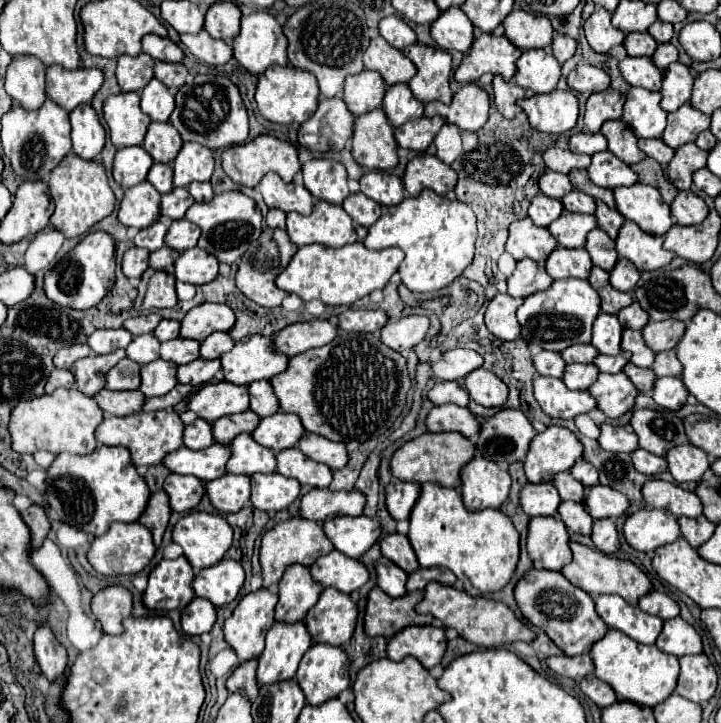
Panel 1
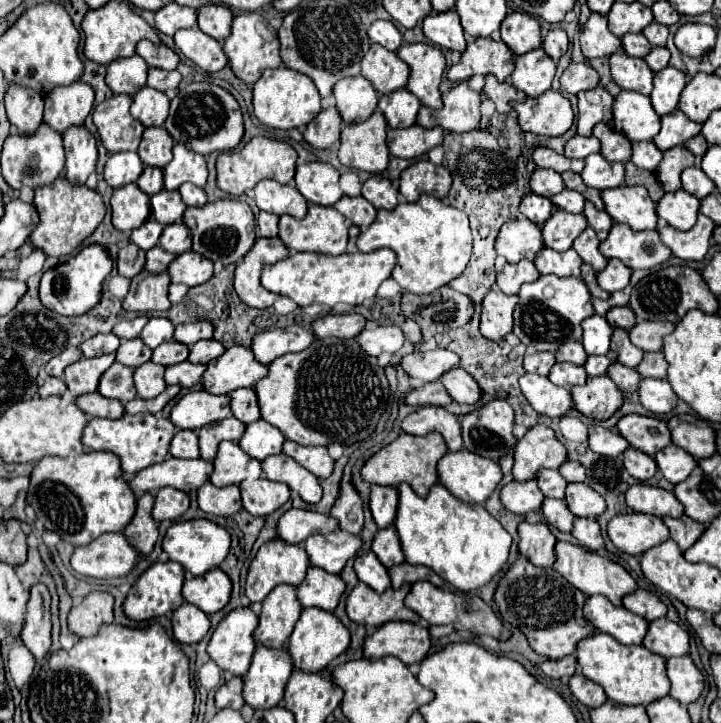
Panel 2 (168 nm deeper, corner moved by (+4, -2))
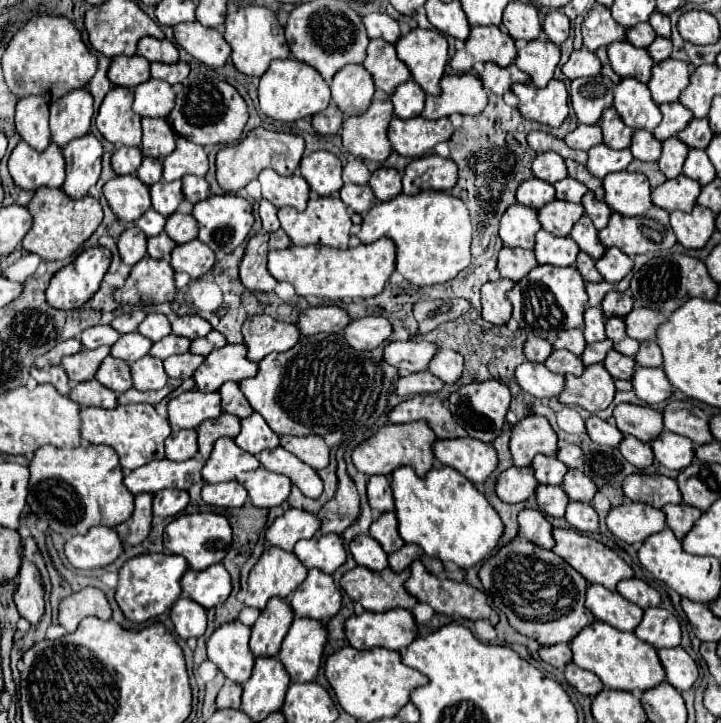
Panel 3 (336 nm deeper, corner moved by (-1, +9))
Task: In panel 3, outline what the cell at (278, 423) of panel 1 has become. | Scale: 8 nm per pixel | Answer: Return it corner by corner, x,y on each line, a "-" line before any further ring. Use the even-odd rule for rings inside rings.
258,413
242,419
242,431
234,441
242,451
250,455
258,455
264,449
276,449
280,445
280,437
274,435
274,431

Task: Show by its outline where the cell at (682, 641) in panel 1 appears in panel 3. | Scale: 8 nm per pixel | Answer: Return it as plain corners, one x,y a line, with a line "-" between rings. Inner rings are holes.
662,607
646,609
644,617
638,623
638,627
634,629
634,633
642,641
654,645
656,649
676,647
676,645
680,645
680,637
682,637
678,619

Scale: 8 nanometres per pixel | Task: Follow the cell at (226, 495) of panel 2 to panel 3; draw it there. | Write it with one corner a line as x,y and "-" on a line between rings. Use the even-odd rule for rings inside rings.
230,481
230,483
204,485
202,499
204,499
204,503
216,505
216,507
240,507
242,503
246,503
248,493
240,483

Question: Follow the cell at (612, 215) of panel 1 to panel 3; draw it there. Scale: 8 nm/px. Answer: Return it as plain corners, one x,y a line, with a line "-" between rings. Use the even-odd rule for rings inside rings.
588,191
588,193
582,197
582,205
584,205
584,209
586,209
586,215
592,217
592,223
594,223
596,229
602,229
602,227
608,223
612,211
610,211
610,207
608,207
604,201
594,199
594,193

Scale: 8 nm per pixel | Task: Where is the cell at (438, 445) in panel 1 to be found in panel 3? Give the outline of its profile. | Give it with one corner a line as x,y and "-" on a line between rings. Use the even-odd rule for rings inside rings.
412,421
412,423
402,423
402,425
384,425
382,431
376,431
368,441
360,443
352,451
352,463
364,475
386,475
388,477
396,467
410,465
416,471
416,475
424,477
434,467
434,457
432,457
434,439
436,437
434,437
434,433
426,421

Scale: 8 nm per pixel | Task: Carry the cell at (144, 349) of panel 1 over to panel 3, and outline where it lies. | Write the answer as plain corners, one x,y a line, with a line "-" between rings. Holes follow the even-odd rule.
138,331
130,333
130,335
122,335
114,345
112,345
112,351
110,355
116,357
116,359
122,359
122,361
128,361
128,363
134,363
138,361
142,355
148,355
152,343
142,337

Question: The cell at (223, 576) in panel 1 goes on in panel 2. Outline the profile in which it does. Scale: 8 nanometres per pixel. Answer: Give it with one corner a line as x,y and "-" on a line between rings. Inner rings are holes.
213,568
205,572
205,576
193,576
183,584
183,598
205,614
219,612
231,600
231,578
221,570

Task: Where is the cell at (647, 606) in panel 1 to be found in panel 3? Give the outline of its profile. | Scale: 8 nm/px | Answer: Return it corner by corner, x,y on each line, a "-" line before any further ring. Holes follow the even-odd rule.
624,579
616,585
616,591
628,599
630,603
642,607
642,609
648,609
648,607
658,607
660,605
660,595
654,587
646,585
642,579

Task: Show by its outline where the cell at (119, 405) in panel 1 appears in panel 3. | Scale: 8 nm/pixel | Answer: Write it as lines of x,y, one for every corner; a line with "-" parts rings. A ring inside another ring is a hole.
96,379
78,383
68,397
76,401
80,407
104,407
104,409
114,409
116,403
116,393
100,385

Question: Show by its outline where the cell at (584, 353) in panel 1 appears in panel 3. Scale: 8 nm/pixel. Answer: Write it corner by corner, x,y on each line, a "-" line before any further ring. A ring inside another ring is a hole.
580,329
560,331
556,335
556,341
554,341
554,349
568,349
574,355
582,355
584,347
586,347
586,341
584,341
584,335

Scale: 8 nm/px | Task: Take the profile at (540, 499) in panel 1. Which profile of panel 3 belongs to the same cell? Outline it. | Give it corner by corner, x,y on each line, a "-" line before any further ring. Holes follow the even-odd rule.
510,467
496,479
496,495
504,503
522,503
534,495
538,481
532,467

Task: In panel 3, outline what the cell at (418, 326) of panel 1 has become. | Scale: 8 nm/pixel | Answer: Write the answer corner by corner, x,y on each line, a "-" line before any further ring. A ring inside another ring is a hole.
362,317
346,325
344,337
352,349
372,351
382,345
392,333
392,325
384,317

